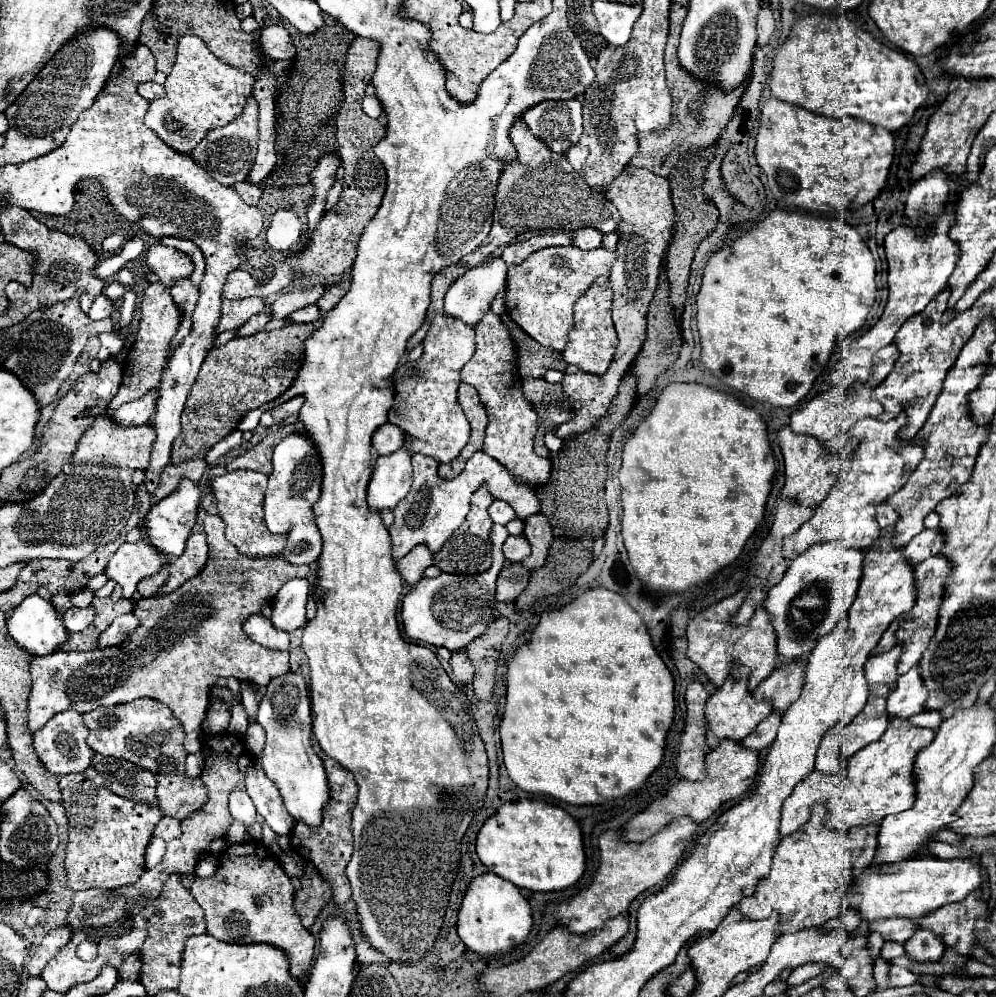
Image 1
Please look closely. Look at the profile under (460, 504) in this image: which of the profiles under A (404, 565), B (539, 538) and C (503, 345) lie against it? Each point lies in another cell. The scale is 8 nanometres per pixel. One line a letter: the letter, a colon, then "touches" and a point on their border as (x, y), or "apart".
A: touches (415, 546)
B: touches (531, 514)
C: touches (508, 470)

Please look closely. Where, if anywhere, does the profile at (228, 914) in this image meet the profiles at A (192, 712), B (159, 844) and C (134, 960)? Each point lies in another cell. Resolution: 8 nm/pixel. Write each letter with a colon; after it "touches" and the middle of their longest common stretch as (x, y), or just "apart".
A: apart
B: apart
C: apart

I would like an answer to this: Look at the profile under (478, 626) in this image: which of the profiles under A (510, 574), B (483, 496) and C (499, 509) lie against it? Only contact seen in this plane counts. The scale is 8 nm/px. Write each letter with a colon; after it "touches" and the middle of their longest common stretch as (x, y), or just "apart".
A: touches (495, 585)
B: touches (484, 570)
C: touches (499, 523)

